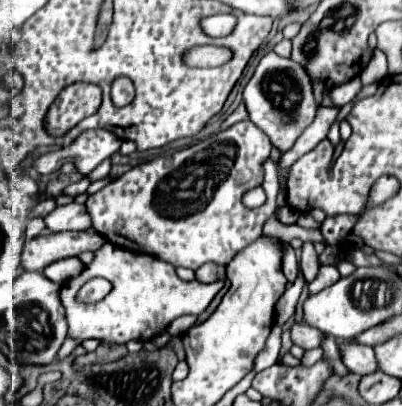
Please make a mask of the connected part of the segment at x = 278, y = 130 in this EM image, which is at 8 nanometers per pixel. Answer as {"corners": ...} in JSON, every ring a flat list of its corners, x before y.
{"corners":[[268,52,260,60,252,80,244,88,244,104,248,108,250,120,268,134,280,152,288,152,294,146,300,134,312,124,318,110,306,70,290,58,278,56,276,52]]}

